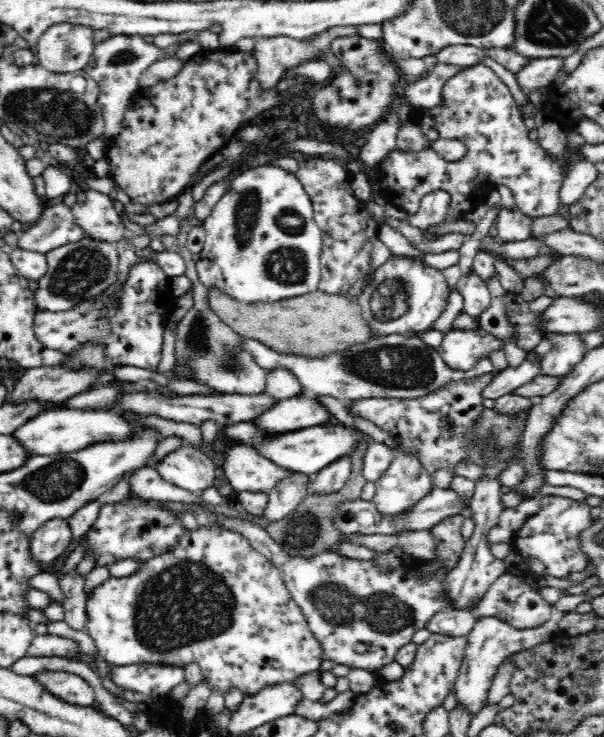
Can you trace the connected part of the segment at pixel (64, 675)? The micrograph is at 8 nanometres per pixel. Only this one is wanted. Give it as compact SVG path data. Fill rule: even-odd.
M41 671L35 678L46 687L46 691L70 704L84 707L96 704L96 691L80 676L68 672Z

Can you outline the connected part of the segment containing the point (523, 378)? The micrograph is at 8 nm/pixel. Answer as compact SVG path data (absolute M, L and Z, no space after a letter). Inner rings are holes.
M525 361L519 367L508 367L501 373L497 373L494 378L482 388L482 400L485 398L496 400L505 394L516 390L519 386L530 382L534 376L541 374L541 363L538 361Z

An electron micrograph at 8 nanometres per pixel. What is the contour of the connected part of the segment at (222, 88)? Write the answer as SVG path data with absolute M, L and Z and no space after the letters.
M220 48L202 51L188 59L186 66L173 78L150 88L138 89L129 108L124 113L123 128L114 140L107 140L105 156L110 163L109 176L134 204L147 206L162 205L178 197L188 187L190 176L202 166L206 158L216 154L230 143L236 133L258 115L282 105L284 98L276 88L261 94L257 79L257 62L254 55L238 50Z

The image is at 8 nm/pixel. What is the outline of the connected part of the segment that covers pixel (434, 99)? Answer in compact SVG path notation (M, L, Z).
M439 63L429 76L410 81L405 87L405 100L414 108L444 108L444 86L458 72L453 66Z

